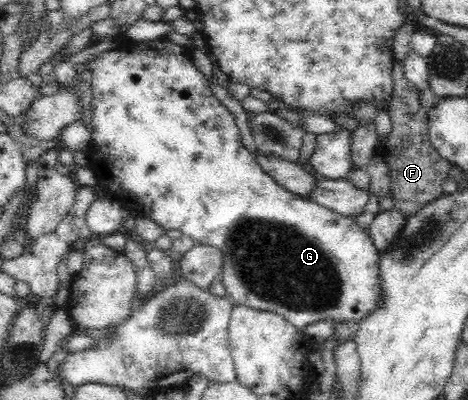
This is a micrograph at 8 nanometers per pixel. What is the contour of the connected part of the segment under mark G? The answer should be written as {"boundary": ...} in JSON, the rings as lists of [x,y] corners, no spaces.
{"boundary":[[[167,36],[150,41],[122,41],[112,45],[106,52],[96,54],[93,60],[85,63],[86,70],[92,71],[90,89],[92,89],[91,138],[87,152],[91,160],[97,184],[104,187],[120,204],[137,216],[151,218],[167,230],[180,230],[183,235],[194,239],[196,245],[213,246],[223,253],[223,267],[220,278],[223,280],[226,293],[235,304],[242,304],[256,310],[276,312],[299,329],[322,320],[342,322],[356,327],[372,310],[382,302],[382,278],[378,267],[379,250],[374,246],[370,235],[360,227],[354,217],[340,216],[332,210],[319,206],[316,202],[303,199],[280,186],[242,144],[240,131],[234,115],[214,97],[206,76],[199,72],[190,59],[186,47],[172,42]]]}

